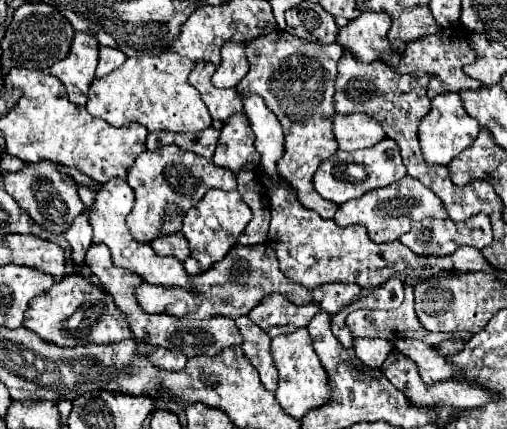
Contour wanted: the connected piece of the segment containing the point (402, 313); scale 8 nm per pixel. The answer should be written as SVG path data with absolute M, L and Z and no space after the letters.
M412 286L404 288L406 298L396 308L396 314L392 312L352 312L346 319L346 325L352 334L362 336L362 338L384 338L394 342L396 338L416 338L426 344L438 346L444 340L464 340L468 342L474 332L454 332L454 334L434 334L422 328L422 324L416 318L414 312L414 296L412 296Z

